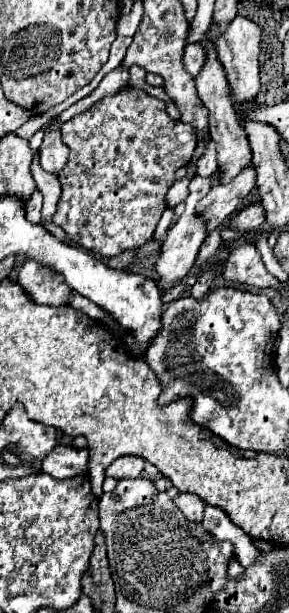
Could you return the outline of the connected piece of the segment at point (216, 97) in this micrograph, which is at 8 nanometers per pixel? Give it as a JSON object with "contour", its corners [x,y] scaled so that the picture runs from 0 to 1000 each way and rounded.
{"contour":[[[720,51],[699,57],[692,73],[713,83],[713,100],[706,100],[699,116],[671,126],[671,135],[678,135],[678,148],[685,148],[692,165],[706,168],[706,175],[727,184],[727,197],[720,197],[727,223],[754,237],[754,272],[761,272],[761,279],[775,279],[775,289],[768,289],[761,299],[789,299],[789,295],[803,295],[803,289],[817,289],[817,282],[830,282],[830,276],[844,276],[844,269],[865,269],[872,250],[865,250],[851,217],[844,217],[844,210],[824,197],[824,188],[817,188],[817,178],[810,178],[810,168],[803,168],[803,158],[796,158],[796,142],[789,142],[789,132],[782,132],[782,119],[775,119],[754,93],[747,93],[740,70],[720,64]]]}

